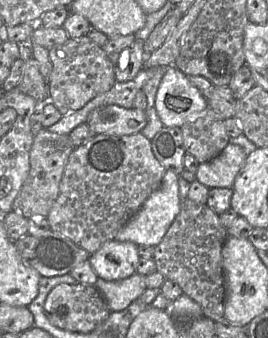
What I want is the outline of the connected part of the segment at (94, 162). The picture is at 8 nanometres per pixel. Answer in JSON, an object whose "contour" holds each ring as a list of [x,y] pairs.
{"contour":[[[141,132],[131,135],[96,134],[87,143],[76,147],[68,158],[60,182],[59,195],[46,217],[50,230],[93,254],[103,243],[115,239],[117,232],[159,188],[165,172],[166,169],[152,152],[151,141]]]}

